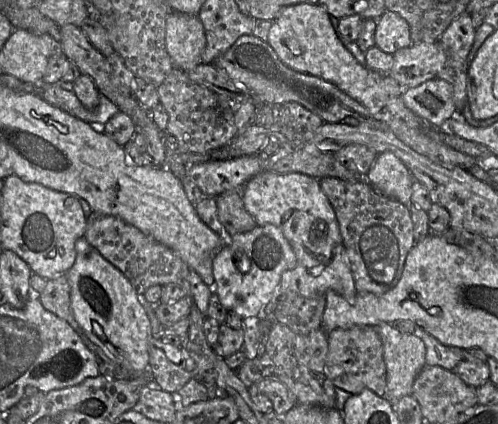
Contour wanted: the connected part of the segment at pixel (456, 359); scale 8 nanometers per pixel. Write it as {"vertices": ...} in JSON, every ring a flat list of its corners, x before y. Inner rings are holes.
{"vertices":[[417,325,413,335,422,339,425,344,426,366,440,366,454,370,458,363,464,360,463,348,442,344]]}

